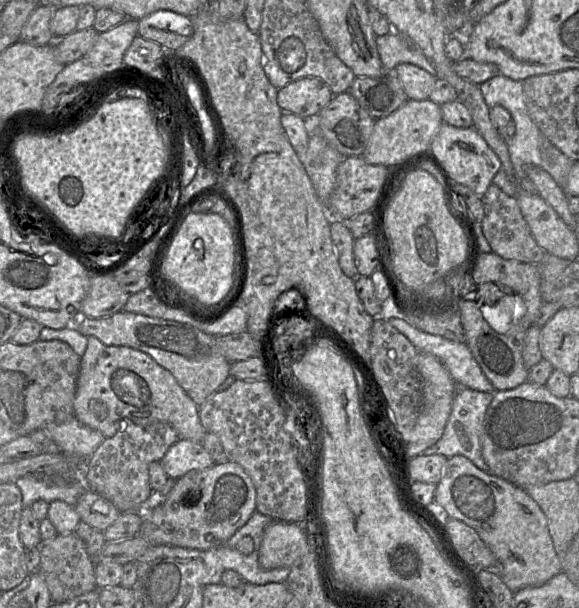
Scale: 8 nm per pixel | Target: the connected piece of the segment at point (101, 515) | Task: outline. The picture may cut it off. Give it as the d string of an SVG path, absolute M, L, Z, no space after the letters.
M85 490L74 506L82 522L105 531L121 515L121 512L107 499L92 490Z

